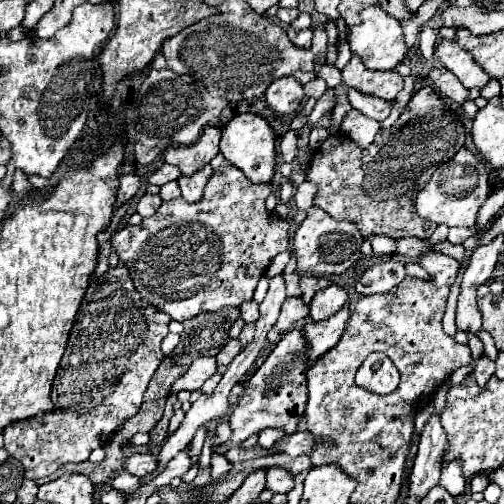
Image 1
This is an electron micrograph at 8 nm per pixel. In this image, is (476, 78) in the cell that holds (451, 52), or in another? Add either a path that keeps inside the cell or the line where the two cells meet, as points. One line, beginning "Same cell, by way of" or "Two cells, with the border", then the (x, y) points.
Same cell, by way of (462, 67)

